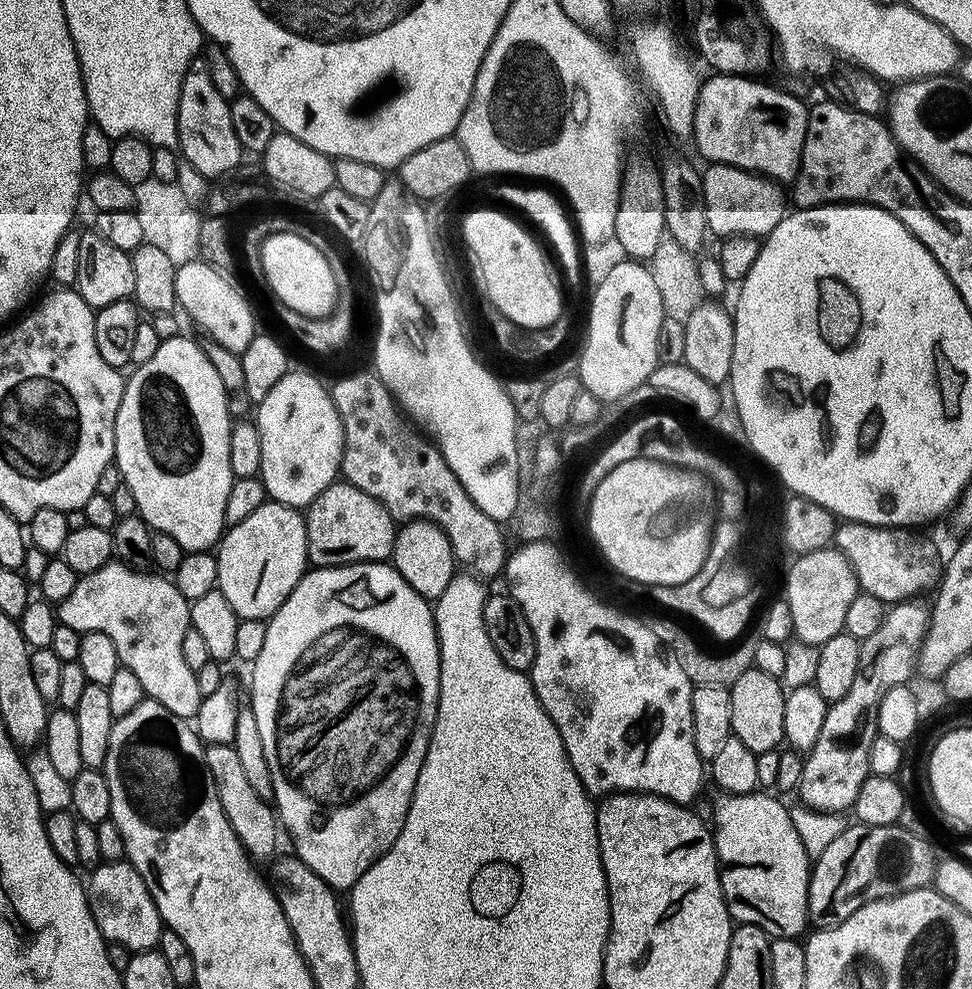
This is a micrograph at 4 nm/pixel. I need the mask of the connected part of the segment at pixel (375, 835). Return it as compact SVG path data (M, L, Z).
M388 562L343 564L337 568L313 567L305 572L303 578L298 582L298 586L294 586L294 590L290 590L286 602L282 602L282 606L276 613L268 617L266 621L266 642L262 645L262 651L259 652L258 658L251 661L250 668L252 668L252 701L250 701L250 707L254 714L254 722L258 722L258 730L262 737L262 750L266 753L266 763L270 766L272 800L274 801L275 811L278 813L279 823L282 825L283 831L285 828L292 835L292 844L296 847L293 848L295 855L299 856L302 862L306 862L306 866L310 866L310 870L314 870L314 874L318 874L318 878L325 880L331 888L350 890L358 882L358 878L362 878L362 874L366 874L366 870L370 870L370 866L374 866L374 862L378 862L378 858L382 858L382 854L386 854L386 850L390 850L390 846L394 846L398 834L402 834L402 822L406 822L406 814L410 810L414 786L418 782L418 774L422 770L422 762L426 758L430 738L434 734L434 722L438 714L438 698L440 697L440 643L436 637L436 617L433 605L426 598L422 598L422 594L418 594L418 590L412 589L410 582L406 582L406 578L402 578L402 574L398 574L398 570Z

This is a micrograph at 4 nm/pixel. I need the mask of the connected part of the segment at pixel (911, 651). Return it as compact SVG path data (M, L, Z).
M913 598L902 600L898 604L893 604L885 611L882 618L882 626L870 634L870 638L860 641L860 653L858 654L858 674L854 674L854 682L850 686L849 692L843 698L831 701L826 716L878 716L878 706L886 694L886 690L899 688L909 683L912 672L917 671L916 658L920 655L920 647L924 641L924 635L928 629L928 618L930 608L927 603L923 604L923 599Z

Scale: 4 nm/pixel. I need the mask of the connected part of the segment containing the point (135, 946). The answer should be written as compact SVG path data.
M105 861L91 871L86 891L92 917L105 941L124 945L132 951L151 951L160 942L164 923L158 914L157 904L149 888L142 881L135 867L127 861L110 863Z

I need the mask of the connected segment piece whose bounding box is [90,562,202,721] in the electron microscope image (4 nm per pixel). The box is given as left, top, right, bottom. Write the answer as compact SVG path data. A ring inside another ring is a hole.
M109 562L90 575L92 581L92 624L91 631L106 634L106 638L116 641L118 658L121 665L129 668L142 684L145 697L156 700L170 714L191 721L196 715L201 702L196 672L186 666L186 658L182 655L182 638L186 638L190 627L188 610L190 602L176 589L175 583L167 575L155 574L148 570L132 568L129 564Z

